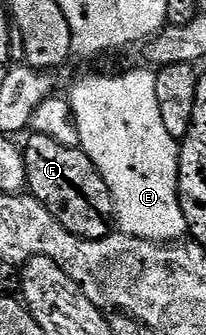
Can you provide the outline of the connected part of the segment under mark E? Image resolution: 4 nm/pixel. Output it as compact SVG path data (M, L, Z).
M127 71L124 75L87 75L75 83L69 94L71 112L75 115L75 128L79 134L78 146L97 165L115 206L115 223L124 235L138 239L151 239L155 243L182 240L189 228L179 200L179 148L180 140L174 139L165 129L161 105L157 105L156 72Z

